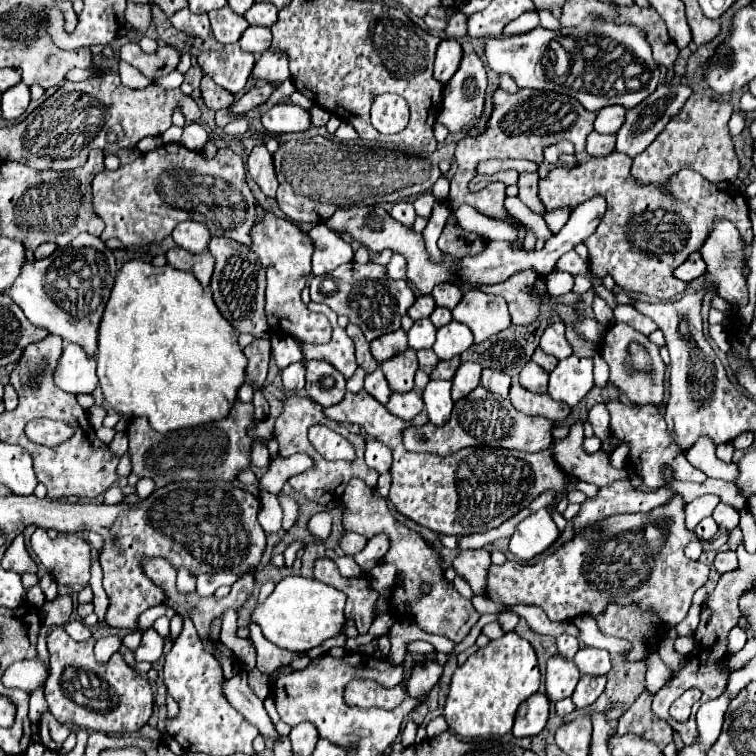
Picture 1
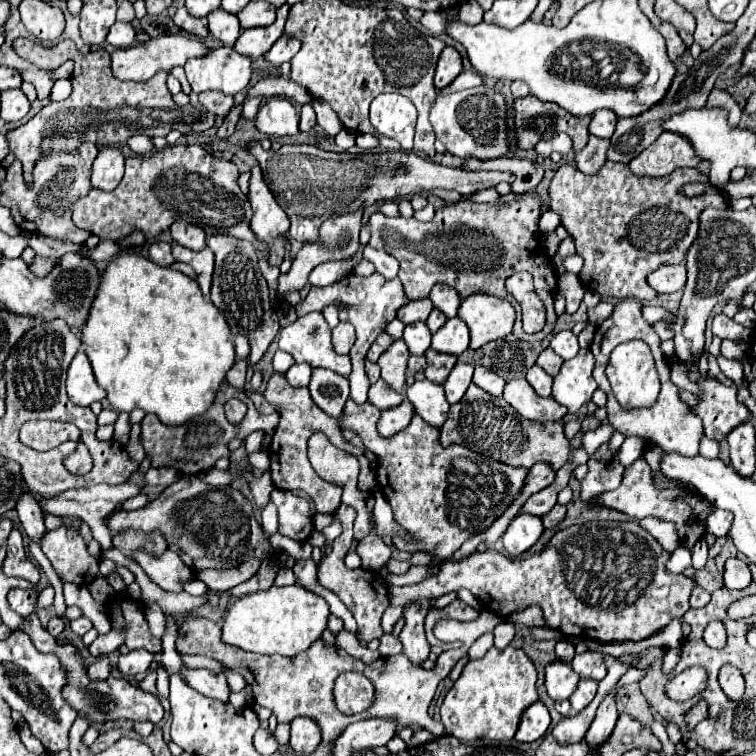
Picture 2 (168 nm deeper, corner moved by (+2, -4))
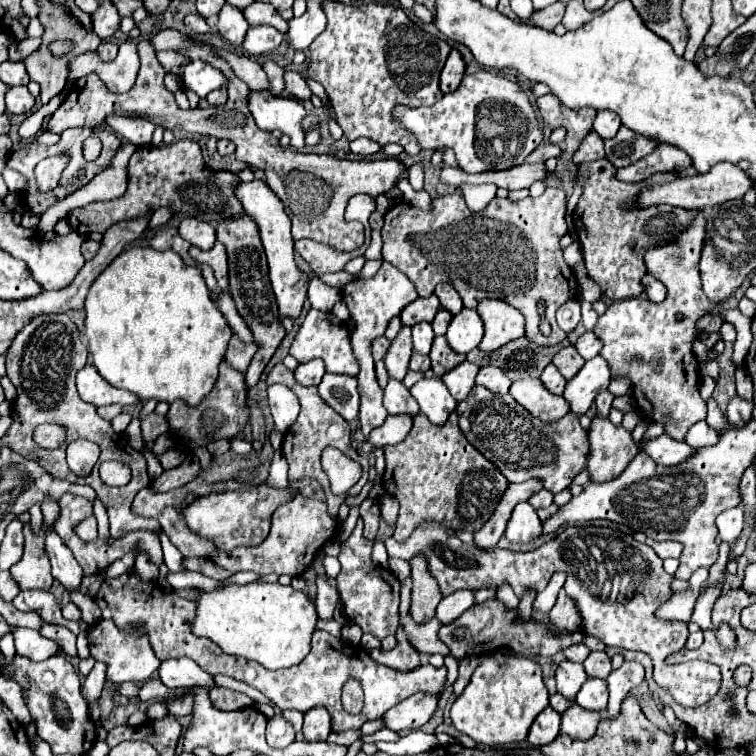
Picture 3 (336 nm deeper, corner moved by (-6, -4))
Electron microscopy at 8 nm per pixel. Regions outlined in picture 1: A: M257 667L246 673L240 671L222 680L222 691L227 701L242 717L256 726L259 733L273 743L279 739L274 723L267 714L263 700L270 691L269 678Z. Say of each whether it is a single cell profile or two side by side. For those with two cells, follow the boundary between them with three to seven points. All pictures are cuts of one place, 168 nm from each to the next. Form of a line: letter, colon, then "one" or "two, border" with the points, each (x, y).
A: two, border (248, 673), (248, 687), (262, 700)

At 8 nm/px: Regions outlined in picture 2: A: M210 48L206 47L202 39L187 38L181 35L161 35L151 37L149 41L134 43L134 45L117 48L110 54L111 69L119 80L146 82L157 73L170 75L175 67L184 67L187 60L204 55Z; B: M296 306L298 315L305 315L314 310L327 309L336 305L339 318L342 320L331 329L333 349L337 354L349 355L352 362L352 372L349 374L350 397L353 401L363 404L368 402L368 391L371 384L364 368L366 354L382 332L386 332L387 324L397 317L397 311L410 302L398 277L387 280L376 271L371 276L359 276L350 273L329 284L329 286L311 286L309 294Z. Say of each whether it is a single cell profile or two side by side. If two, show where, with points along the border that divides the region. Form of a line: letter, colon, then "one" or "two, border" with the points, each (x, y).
A: one
B: two, border (341, 321), (348, 321), (354, 327), (356, 336), (348, 354)

